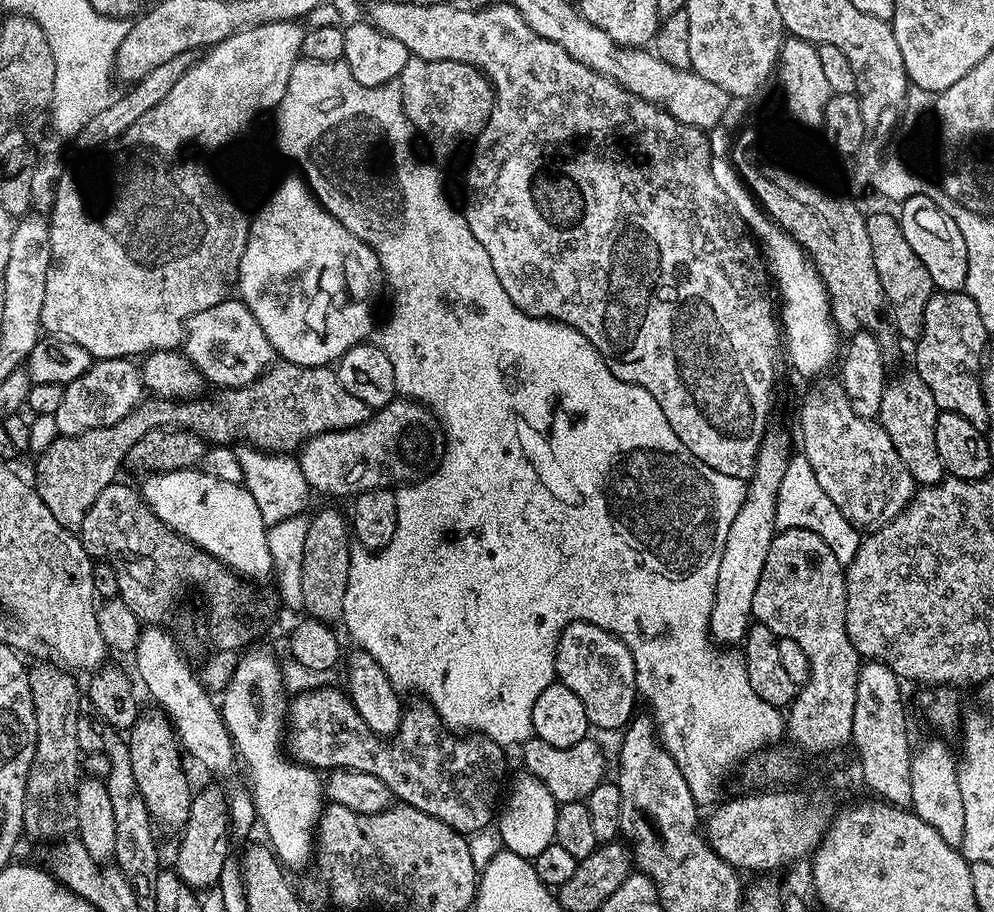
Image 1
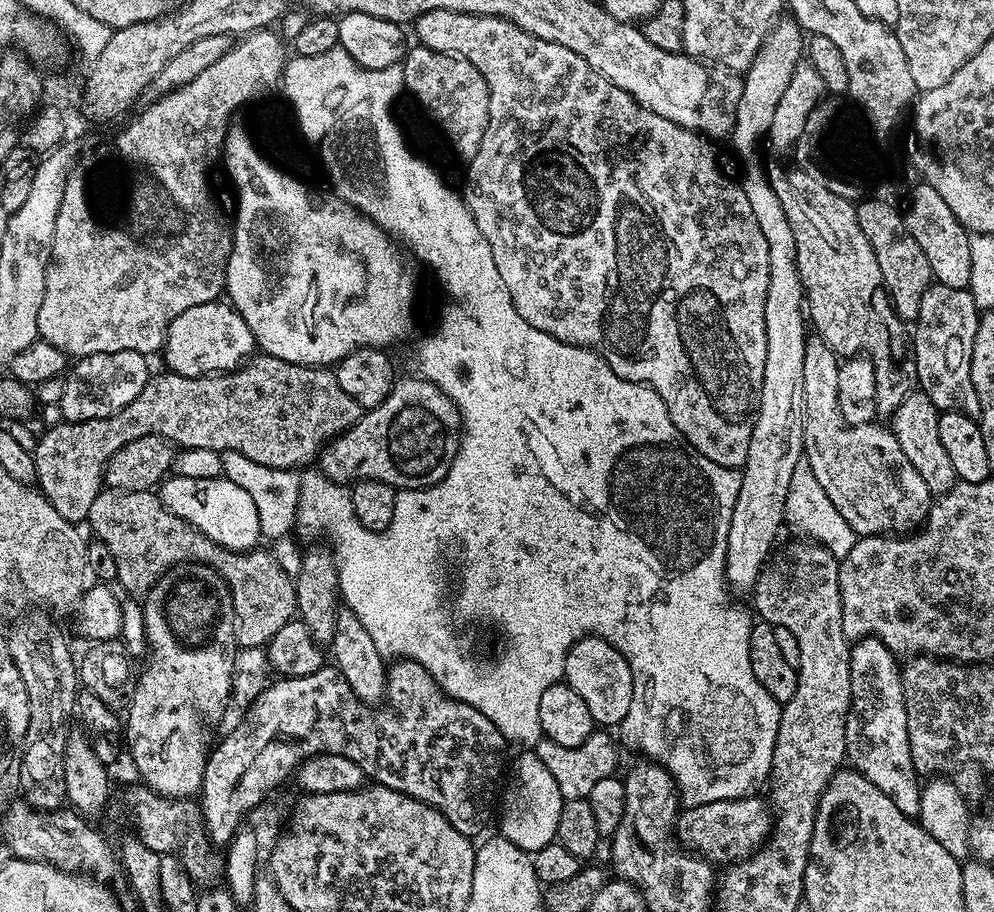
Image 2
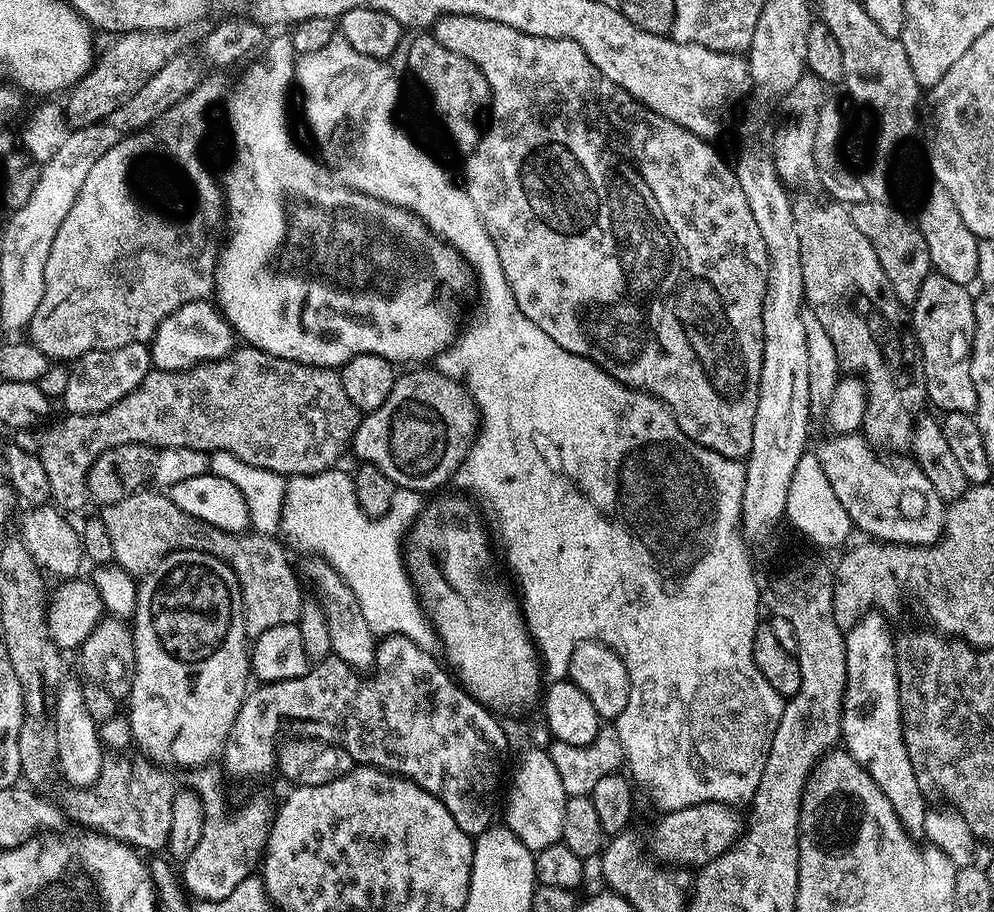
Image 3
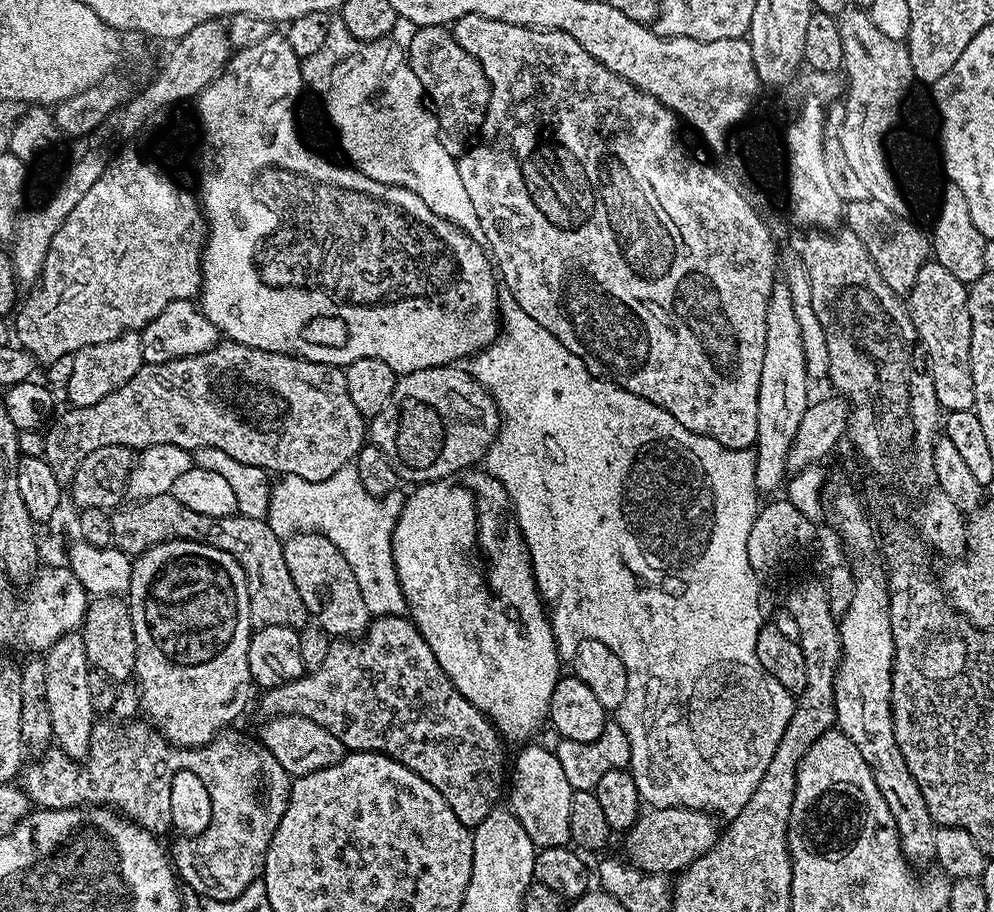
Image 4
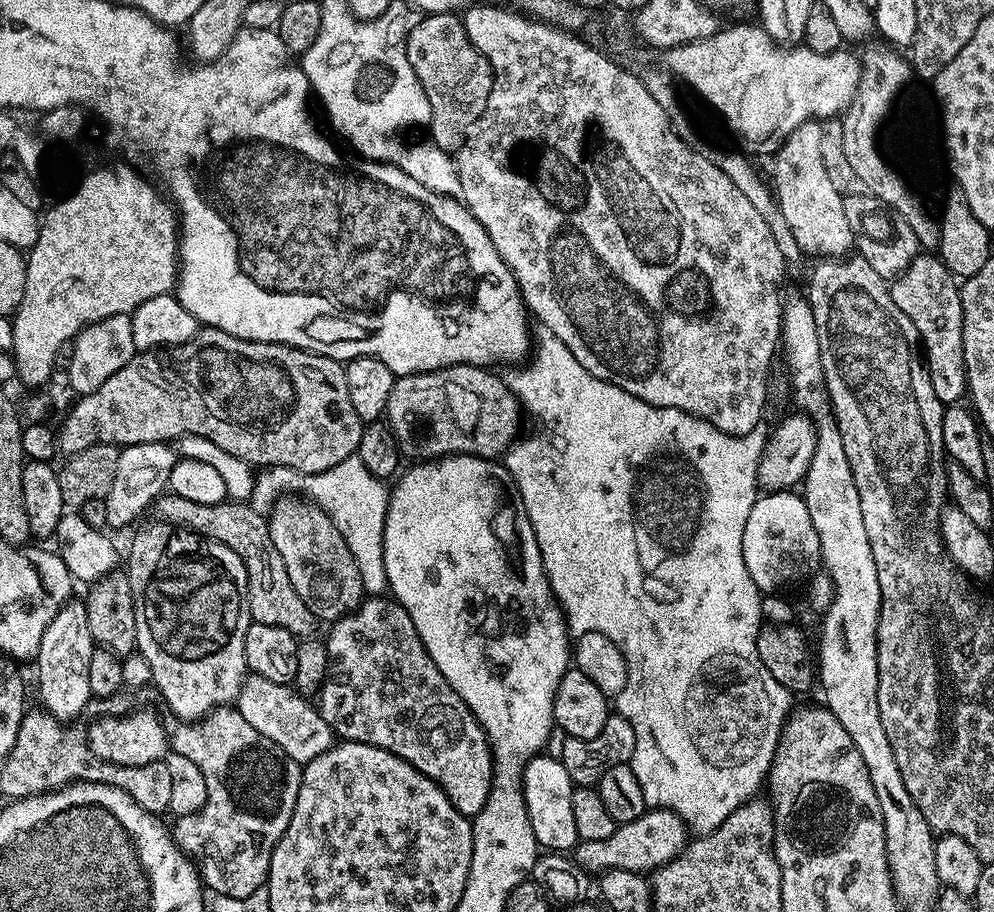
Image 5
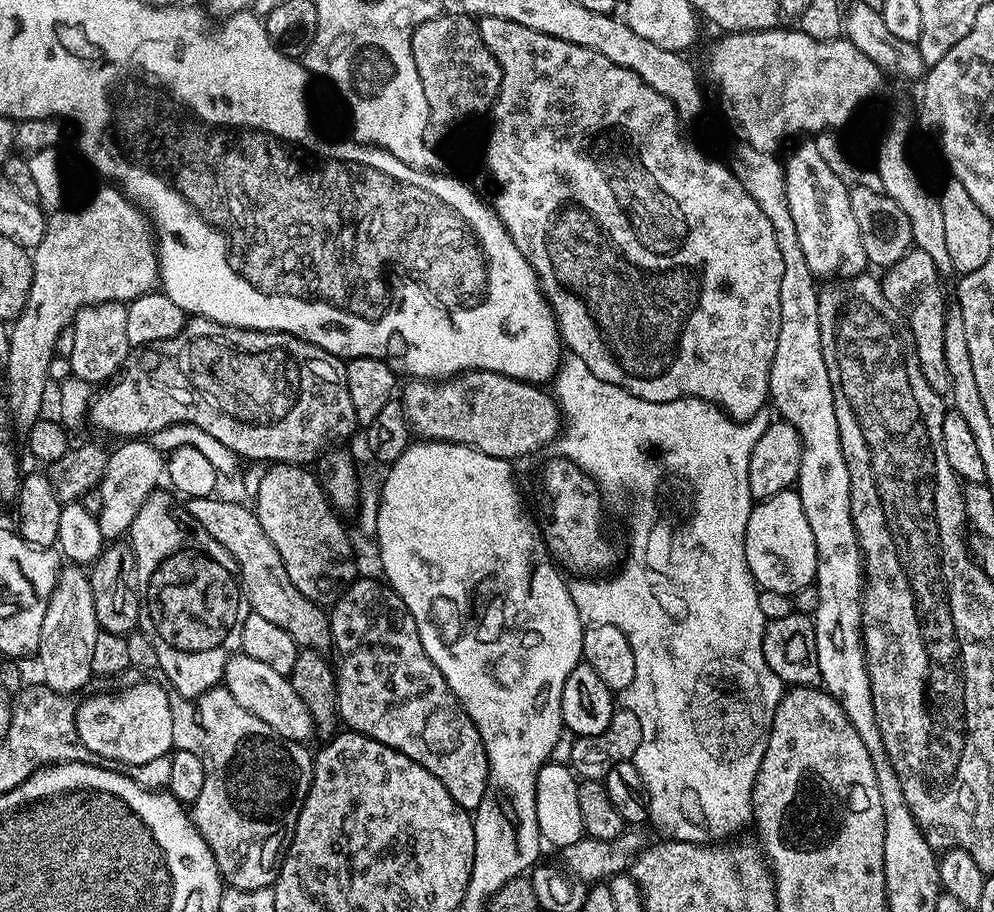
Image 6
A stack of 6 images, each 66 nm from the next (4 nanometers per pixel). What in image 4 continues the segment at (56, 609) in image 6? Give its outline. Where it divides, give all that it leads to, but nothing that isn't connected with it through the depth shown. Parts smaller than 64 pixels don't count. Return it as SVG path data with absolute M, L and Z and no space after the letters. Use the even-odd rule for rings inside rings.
M75 631L59 636L47 649L43 662L46 666L46 702L50 702L53 741L59 751L66 753L69 758L83 761L88 754L90 730L94 721L90 702L90 665L83 635Z

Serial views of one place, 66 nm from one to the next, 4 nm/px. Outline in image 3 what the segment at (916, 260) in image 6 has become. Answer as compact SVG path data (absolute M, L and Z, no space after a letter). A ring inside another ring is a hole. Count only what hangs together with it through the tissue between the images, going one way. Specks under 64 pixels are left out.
M938 271L928 273L926 282L918 292L915 304L910 308L910 327L924 361L924 381L931 407L941 408L941 413L975 413L978 394L970 378L972 339L976 329L974 296L958 282L950 282Z

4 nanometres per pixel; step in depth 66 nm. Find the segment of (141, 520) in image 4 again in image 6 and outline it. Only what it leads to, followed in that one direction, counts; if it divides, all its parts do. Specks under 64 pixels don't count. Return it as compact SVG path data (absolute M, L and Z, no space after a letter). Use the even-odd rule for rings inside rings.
M216 494L191 497L186 511L195 527L206 530L206 534L217 540L231 554L234 562L238 562L247 607L274 622L274 626L286 630L286 634L290 634L300 648L331 649L329 613L321 605L310 602L310 598L306 598L306 594L290 582L290 574L286 574L286 566L282 566L282 558L278 550L274 550L274 542L266 538L266 530L262 530L255 511L251 507L243 508L232 500L219 500L218 497Z

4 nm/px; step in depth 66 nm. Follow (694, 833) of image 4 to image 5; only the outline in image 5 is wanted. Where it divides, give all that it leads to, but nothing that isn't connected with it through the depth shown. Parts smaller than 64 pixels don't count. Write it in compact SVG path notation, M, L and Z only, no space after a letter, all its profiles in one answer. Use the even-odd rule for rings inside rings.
M665 808L645 810L642 818L634 822L618 824L610 838L602 838L602 842L580 840L577 843L574 859L590 874L603 874L610 870L626 870L651 874L679 856L690 843L690 829L683 818Z

